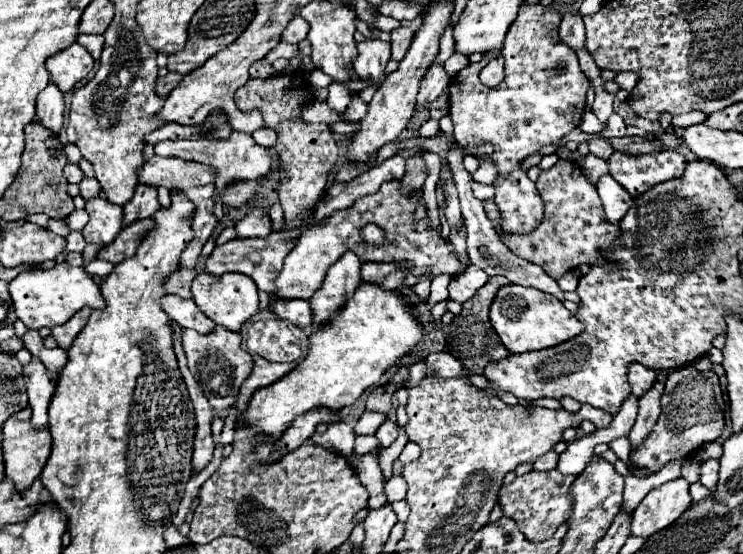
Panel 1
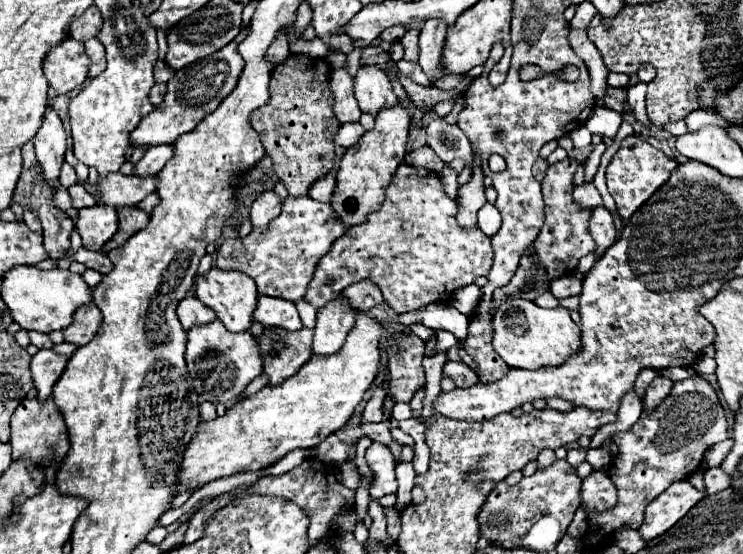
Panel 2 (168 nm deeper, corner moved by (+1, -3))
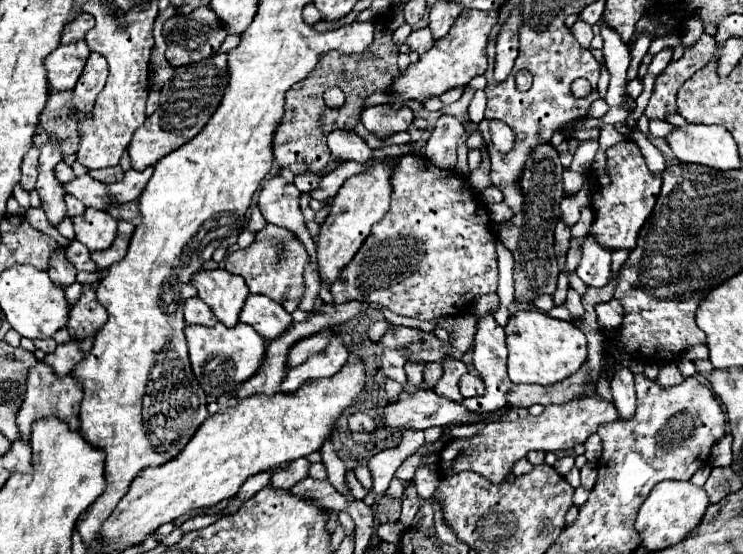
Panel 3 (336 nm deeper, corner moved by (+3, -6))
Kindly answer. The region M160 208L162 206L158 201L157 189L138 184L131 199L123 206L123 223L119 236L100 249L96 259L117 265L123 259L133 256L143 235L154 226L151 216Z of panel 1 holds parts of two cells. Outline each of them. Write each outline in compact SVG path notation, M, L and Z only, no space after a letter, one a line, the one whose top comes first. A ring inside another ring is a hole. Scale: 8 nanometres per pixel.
M138 184L133 196L123 206L122 227L128 227L138 220L147 219L162 208L158 201L157 189Z
M149 217L144 220L138 220L128 227L122 227L119 236L116 236L117 238L111 244L97 252L96 259L104 260L106 263L111 263L111 265L120 264L123 259L135 254L143 235L152 226L154 226L154 222Z

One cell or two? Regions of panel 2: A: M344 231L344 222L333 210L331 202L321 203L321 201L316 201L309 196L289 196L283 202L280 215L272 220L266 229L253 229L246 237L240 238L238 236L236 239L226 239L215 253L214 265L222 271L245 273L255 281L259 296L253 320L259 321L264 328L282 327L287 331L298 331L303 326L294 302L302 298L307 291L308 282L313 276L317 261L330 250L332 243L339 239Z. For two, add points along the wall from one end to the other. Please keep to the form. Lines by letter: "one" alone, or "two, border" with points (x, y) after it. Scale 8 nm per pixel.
A: two, border (259, 295), (265, 294), (285, 298), (293, 302)

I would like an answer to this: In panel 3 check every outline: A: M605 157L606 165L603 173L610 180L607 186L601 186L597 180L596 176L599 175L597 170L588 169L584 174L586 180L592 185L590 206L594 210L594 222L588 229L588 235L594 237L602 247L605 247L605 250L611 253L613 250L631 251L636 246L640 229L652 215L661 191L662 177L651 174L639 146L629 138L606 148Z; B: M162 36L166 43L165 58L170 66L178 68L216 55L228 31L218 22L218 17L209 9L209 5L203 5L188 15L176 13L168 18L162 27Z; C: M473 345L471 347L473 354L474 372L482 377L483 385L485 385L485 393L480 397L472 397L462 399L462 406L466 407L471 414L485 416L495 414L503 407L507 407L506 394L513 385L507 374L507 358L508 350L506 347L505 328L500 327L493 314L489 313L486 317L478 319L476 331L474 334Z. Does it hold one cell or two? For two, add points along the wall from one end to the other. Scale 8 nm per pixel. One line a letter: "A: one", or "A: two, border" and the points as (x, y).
A: one
B: one
C: one

